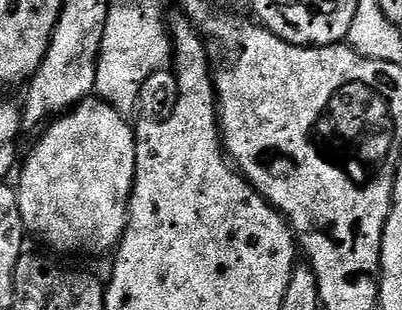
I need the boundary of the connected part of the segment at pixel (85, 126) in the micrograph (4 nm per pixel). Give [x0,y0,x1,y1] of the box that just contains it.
[17,98,135,258]

